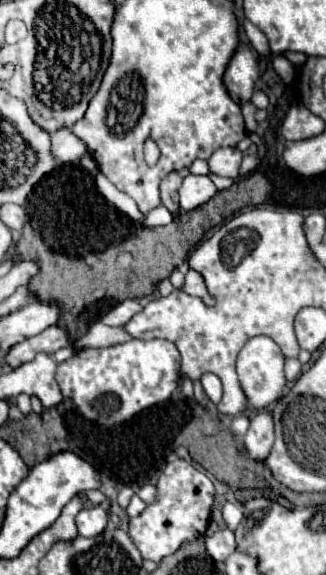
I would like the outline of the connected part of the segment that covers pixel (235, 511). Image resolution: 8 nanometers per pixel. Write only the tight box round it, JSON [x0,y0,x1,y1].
[223,503,243,531]

